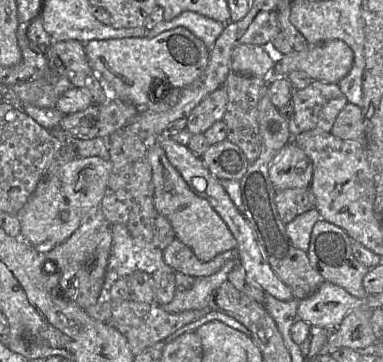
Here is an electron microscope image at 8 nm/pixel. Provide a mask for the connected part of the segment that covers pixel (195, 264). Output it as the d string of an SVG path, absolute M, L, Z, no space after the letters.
M173 240L162 250L165 263L174 272L191 277L207 277L218 272L227 262L237 259L237 249L225 251L209 261L199 260L193 251L181 241Z

